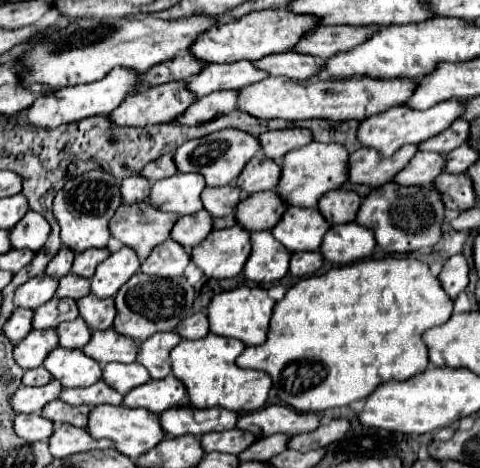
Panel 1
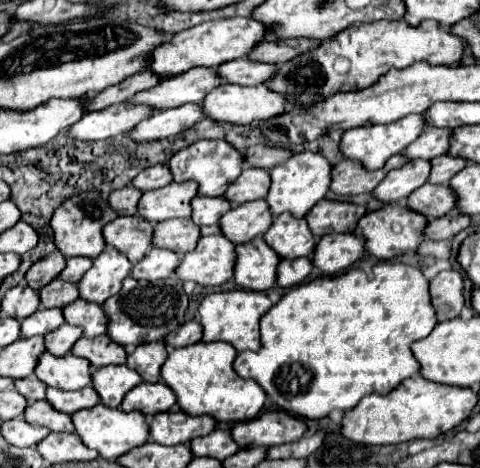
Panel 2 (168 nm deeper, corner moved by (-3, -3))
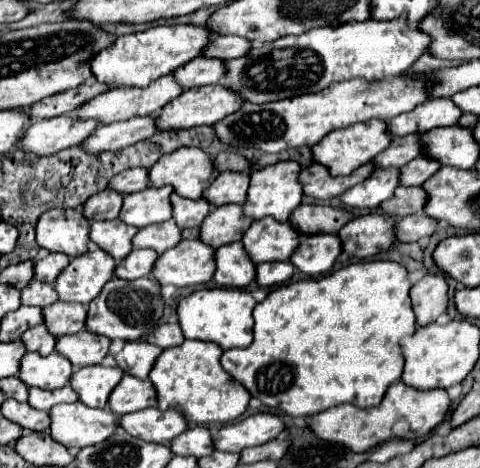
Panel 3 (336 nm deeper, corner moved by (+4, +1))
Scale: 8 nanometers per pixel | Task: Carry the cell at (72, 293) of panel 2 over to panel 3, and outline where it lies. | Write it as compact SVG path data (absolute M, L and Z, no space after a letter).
M32 280L32 284L28 284L22 290L22 304L28 304L28 306L46 308L48 304L54 304L56 300L58 300L58 296L56 296L54 288L40 280Z

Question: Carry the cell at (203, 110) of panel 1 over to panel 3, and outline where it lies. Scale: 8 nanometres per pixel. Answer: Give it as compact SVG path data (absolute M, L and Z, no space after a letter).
M134 116L132 120L124 120L120 124L106 124L96 128L94 134L82 142L82 148L90 154L104 150L116 152L154 136L158 130L160 128L156 116Z

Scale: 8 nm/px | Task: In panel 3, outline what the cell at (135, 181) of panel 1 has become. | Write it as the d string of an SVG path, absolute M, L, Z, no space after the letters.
M106 188L104 192L98 192L86 200L84 216L88 216L88 220L114 220L118 218L122 198L124 196L120 192Z

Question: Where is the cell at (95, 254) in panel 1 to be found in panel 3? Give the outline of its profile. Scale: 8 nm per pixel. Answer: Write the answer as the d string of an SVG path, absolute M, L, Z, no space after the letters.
M48 254L44 260L36 262L36 280L46 282L46 284L54 284L56 276L60 276L60 272L70 264L70 258L64 254Z

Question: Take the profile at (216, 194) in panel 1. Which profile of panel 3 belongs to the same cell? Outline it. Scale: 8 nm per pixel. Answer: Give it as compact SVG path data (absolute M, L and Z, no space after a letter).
M172 194L172 212L174 212L174 220L180 228L192 228L192 226L200 226L204 222L204 218L210 214L210 202L204 198L198 200L190 200L190 198L182 198Z

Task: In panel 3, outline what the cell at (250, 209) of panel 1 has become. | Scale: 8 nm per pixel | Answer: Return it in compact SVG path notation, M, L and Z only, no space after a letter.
M224 204L218 206L208 214L208 218L200 226L200 238L214 248L242 240L244 232L250 228L254 220L244 216L242 206L238 204Z

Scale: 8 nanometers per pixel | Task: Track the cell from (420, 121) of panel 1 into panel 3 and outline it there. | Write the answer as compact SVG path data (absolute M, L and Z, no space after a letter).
M368 120L364 124L354 124L342 130L334 130L326 134L314 148L314 162L324 164L330 168L332 176L348 176L362 164L370 162L376 154L380 154L388 144L392 142L392 136L388 136L388 124L382 120Z

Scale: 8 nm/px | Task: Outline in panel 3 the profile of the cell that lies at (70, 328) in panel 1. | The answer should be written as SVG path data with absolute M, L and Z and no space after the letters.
M42 324L26 330L22 334L22 342L30 352L38 352L42 356L48 356L50 352L54 352L54 346L56 346L56 338Z

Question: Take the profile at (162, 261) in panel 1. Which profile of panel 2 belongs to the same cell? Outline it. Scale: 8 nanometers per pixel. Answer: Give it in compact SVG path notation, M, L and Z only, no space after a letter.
M151 248L141 262L137 262L131 270L135 280L155 282L161 278L169 278L179 264L179 256L175 252L167 252L165 248Z

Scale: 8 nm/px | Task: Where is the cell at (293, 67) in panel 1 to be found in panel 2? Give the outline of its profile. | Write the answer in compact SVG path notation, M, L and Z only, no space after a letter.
M237 58L237 60L217 66L217 74L219 74L219 78L223 78L229 84L257 86L257 84L267 84L267 76L271 76L271 68L275 68L275 64L271 64L271 66L255 64L253 60Z

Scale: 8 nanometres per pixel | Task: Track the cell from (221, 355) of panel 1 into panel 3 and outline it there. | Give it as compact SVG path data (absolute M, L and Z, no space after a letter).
M184 340L180 346L164 350L150 372L150 380L158 394L158 408L178 408L190 426L210 422L228 424L240 418L252 396L238 380L230 378L228 372L222 370L220 356L222 348L218 344L200 340Z

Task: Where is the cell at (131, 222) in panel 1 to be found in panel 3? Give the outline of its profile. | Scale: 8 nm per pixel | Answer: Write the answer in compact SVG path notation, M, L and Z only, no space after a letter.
M100 220L90 226L90 240L96 242L104 252L108 252L116 262L124 260L128 252L132 252L132 236L138 228L132 228L124 222L116 220Z

